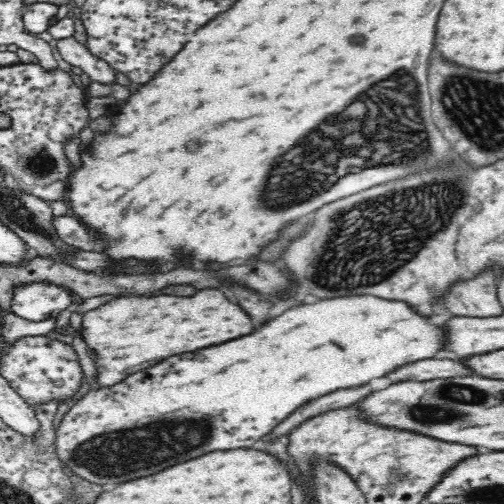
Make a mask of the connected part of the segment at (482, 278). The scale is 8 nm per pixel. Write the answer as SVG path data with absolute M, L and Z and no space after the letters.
M486 268L478 278L452 284L442 296L442 304L456 316L500 316L502 308L496 296L496 276Z

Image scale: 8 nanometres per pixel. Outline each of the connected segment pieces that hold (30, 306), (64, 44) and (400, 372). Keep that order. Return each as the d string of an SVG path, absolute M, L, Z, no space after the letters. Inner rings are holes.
M28 284L18 288L10 312L24 320L44 322L72 306L72 292L52 284Z
M74 36L58 40L58 52L64 58L64 62L68 62L70 66L82 68L90 76L90 80L102 82L106 86L116 84L114 68L108 62L100 60L98 56L92 56L88 52L88 46L78 42L78 40L74 40Z
M420 360L414 364L406 364L402 368L396 368L388 372L388 378L392 382L404 382L404 380L414 380L414 382L426 382L426 380L436 380L436 378L452 378L452 376L466 376L470 374L460 362L454 360Z

